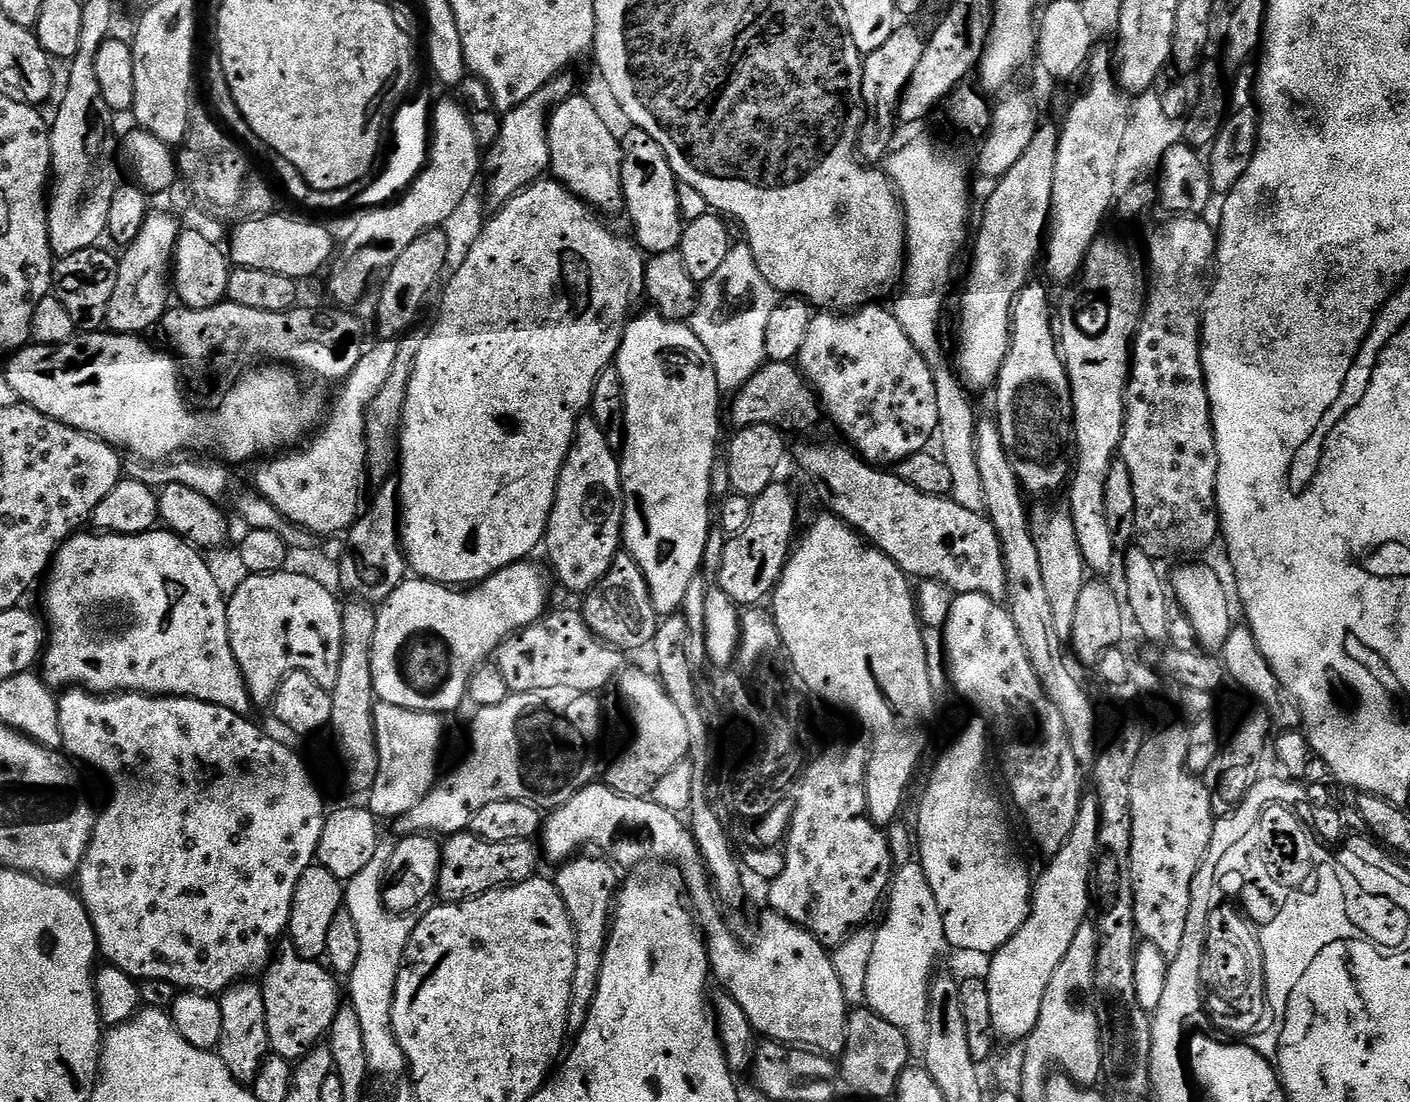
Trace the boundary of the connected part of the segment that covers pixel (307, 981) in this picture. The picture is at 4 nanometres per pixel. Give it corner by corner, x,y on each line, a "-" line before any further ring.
291,946
281,947
273,955
263,973
262,987
268,1046
275,1055
289,1062
298,1062
327,1037
342,1007
342,988
336,983
337,977
323,963
304,960

